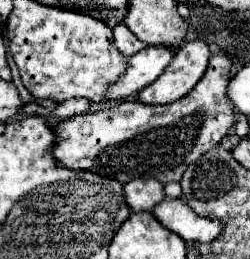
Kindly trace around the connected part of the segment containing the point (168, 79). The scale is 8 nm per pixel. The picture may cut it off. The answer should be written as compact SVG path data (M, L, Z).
M196 39L184 43L180 47L180 53L176 55L176 61L172 61L172 65L152 85L144 87L138 93L138 99L150 105L178 101L202 79L204 71L208 69L210 57L210 47L204 41Z

